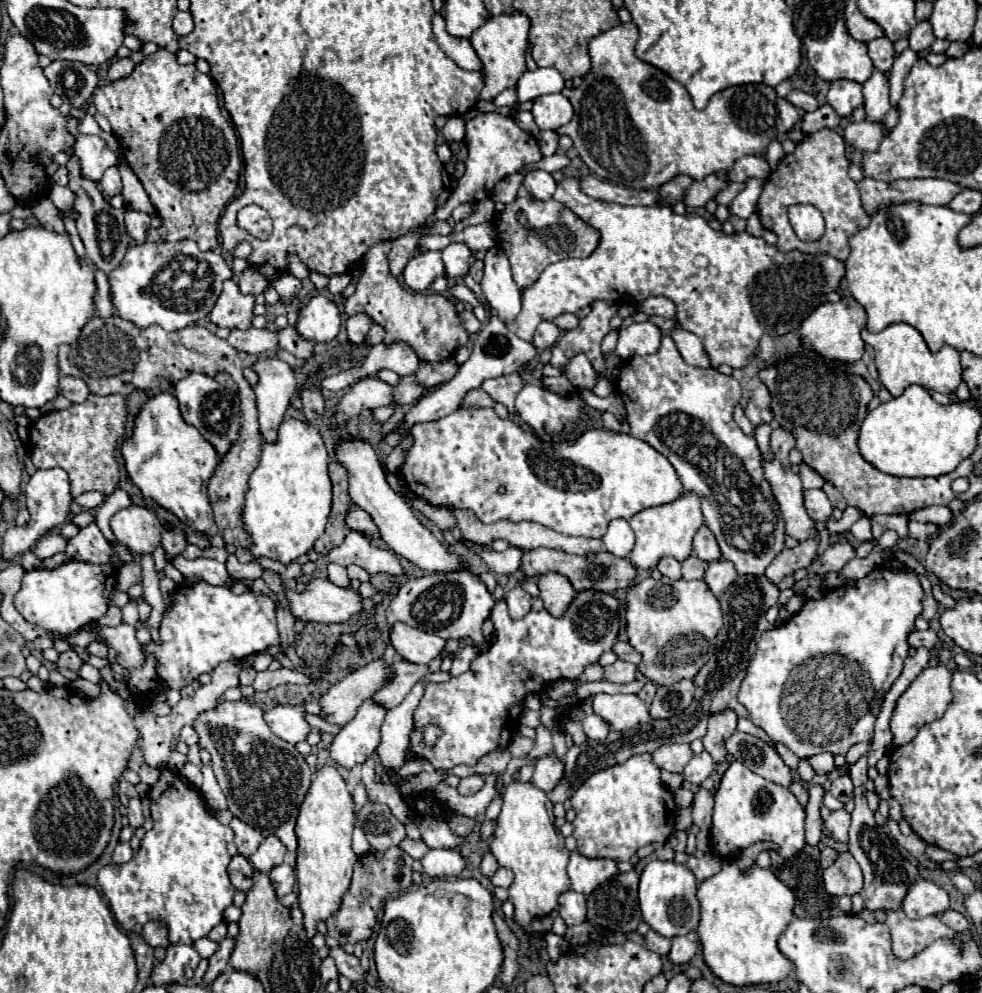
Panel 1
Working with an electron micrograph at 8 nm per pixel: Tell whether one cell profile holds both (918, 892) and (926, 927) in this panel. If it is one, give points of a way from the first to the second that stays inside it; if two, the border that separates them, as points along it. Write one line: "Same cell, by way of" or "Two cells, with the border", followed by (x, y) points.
Two cells, with the border (901, 909), (907, 915), (907, 918), (910, 918), (911, 920), (918, 920), (921, 918), (925, 918), (925, 916), (938, 916)

